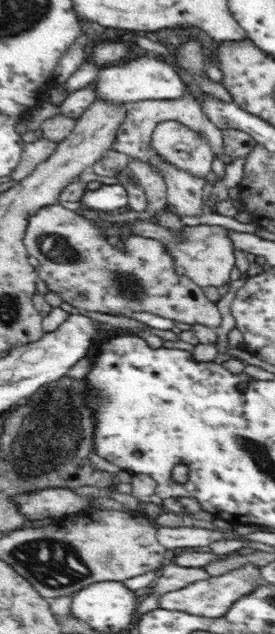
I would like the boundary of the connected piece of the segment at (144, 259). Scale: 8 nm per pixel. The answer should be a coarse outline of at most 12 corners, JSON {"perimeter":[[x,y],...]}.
{"perimeter":[[58,203],[28,219],[39,279],[80,311],[222,318],[163,243],[120,251]]}

